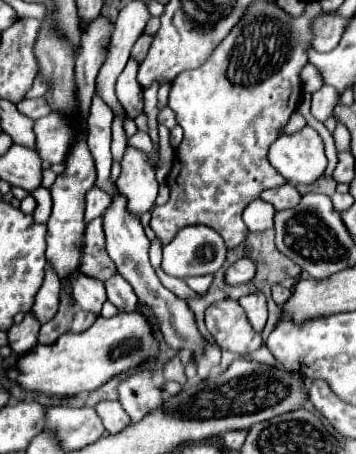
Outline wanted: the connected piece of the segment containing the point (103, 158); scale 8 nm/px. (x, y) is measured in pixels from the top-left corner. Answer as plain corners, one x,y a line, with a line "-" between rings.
93,97
89,117
87,117
87,125
89,125
87,145
89,145
89,151
95,159
95,167
97,167
97,187
115,195
115,185
109,181
111,163
113,163
111,149
109,149
111,121
113,121
111,107
105,101
101,101
101,97

